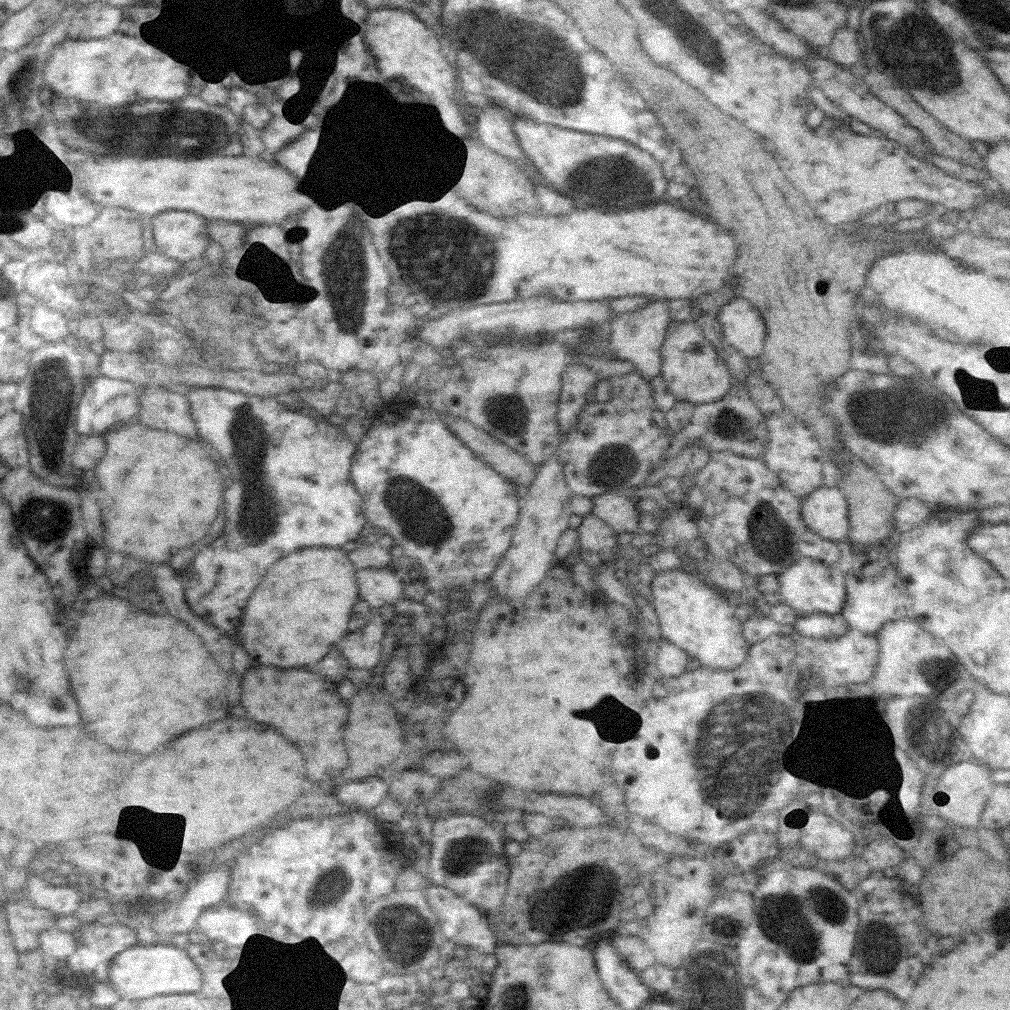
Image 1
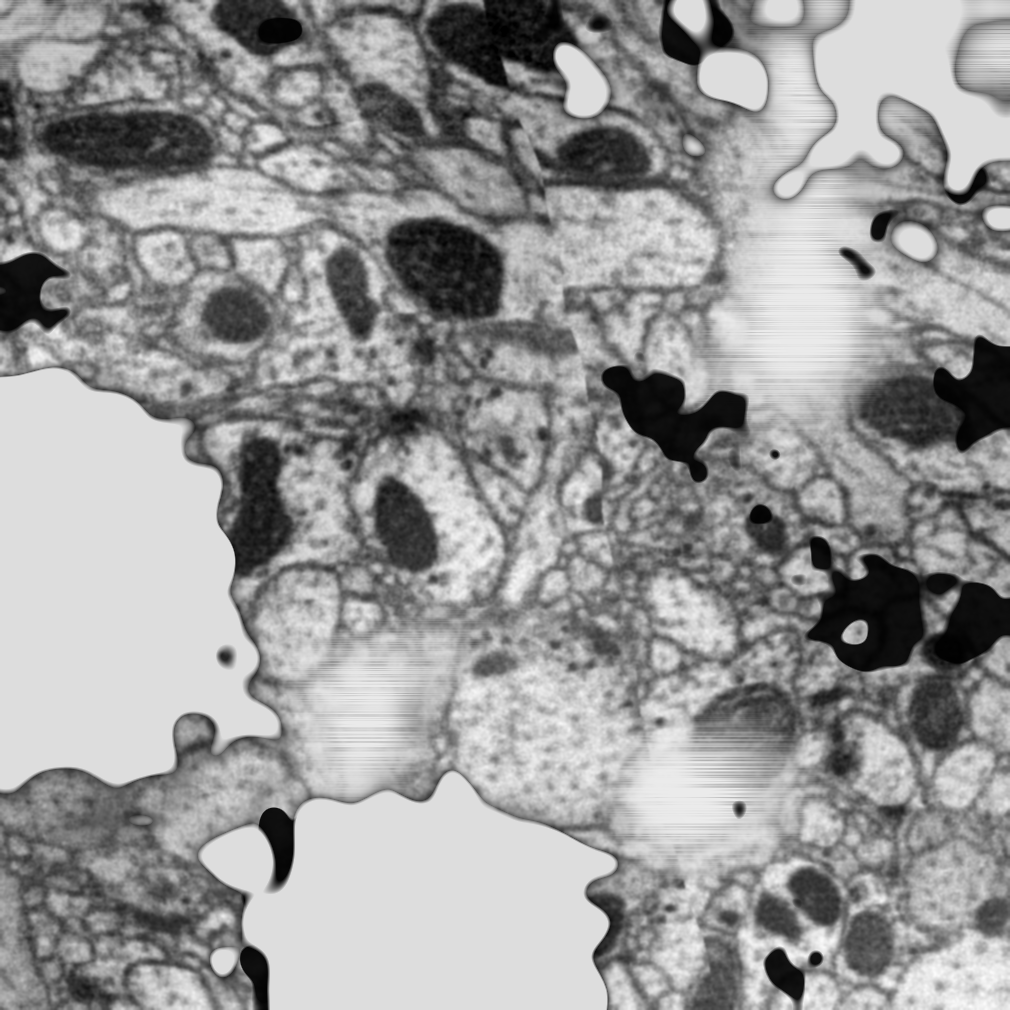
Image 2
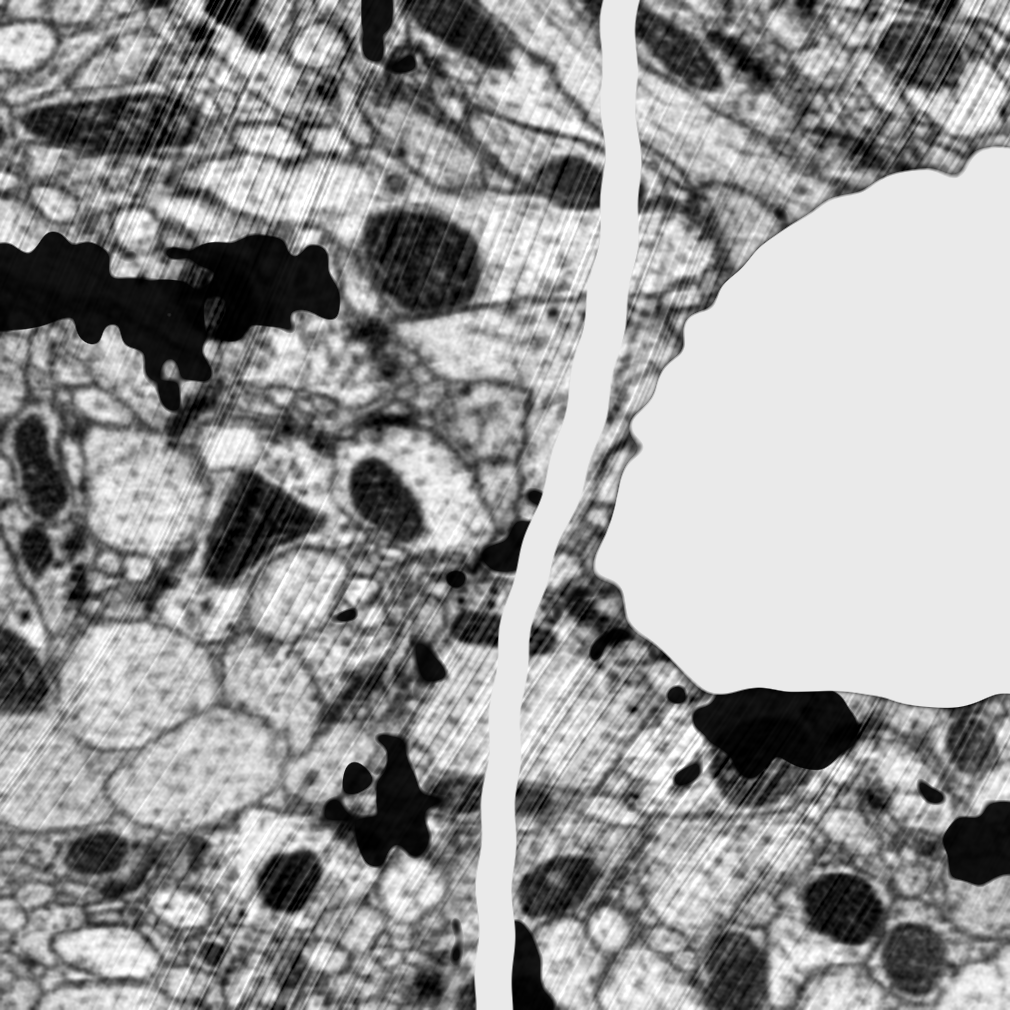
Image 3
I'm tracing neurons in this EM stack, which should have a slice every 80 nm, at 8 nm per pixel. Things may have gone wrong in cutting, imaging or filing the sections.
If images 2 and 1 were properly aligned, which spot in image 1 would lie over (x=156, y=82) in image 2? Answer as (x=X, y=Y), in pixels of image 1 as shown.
(x=174, y=79)

